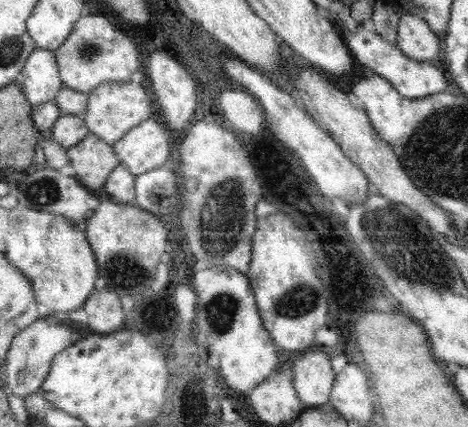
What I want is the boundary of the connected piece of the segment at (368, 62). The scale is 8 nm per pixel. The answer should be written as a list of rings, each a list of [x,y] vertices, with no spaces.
[[[361,23],[358,24],[355,33],[349,32],[347,28],[342,26],[340,26],[339,30],[351,56],[365,67],[367,72],[372,72],[387,80],[399,95],[405,98],[423,98],[423,96],[446,91],[446,74],[441,73],[441,69],[437,69],[430,62],[411,60],[397,47],[383,40],[375,31],[371,32],[365,29]]]

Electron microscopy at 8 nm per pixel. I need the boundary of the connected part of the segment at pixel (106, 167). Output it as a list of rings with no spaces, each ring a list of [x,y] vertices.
[[[91,132],[83,142],[69,148],[68,154],[75,176],[92,190],[103,190],[111,172],[122,164],[114,146]]]

